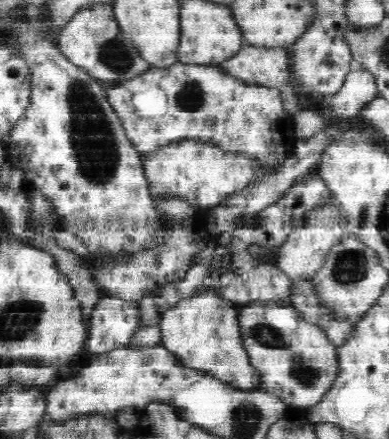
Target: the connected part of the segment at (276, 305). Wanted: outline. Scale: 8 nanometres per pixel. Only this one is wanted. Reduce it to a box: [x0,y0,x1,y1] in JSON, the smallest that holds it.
[240,298,341,409]

